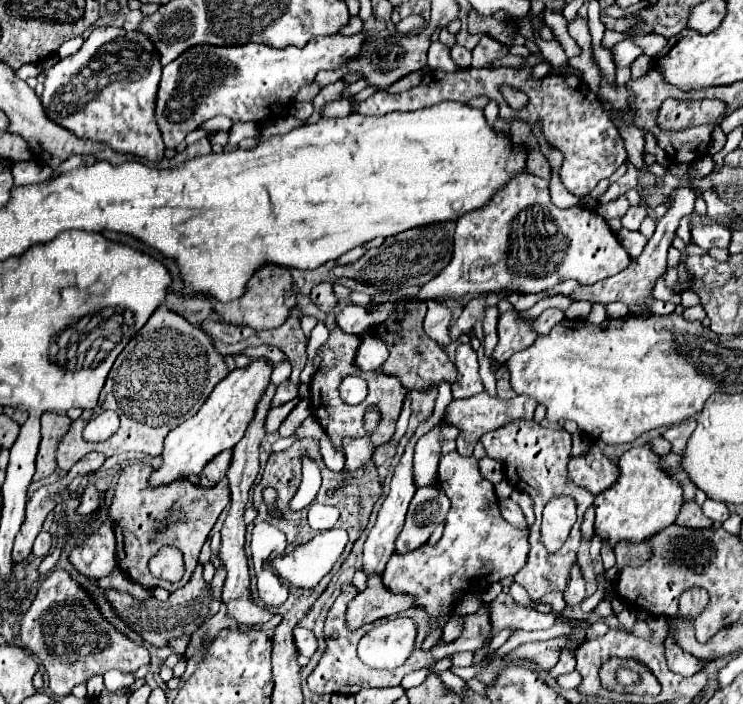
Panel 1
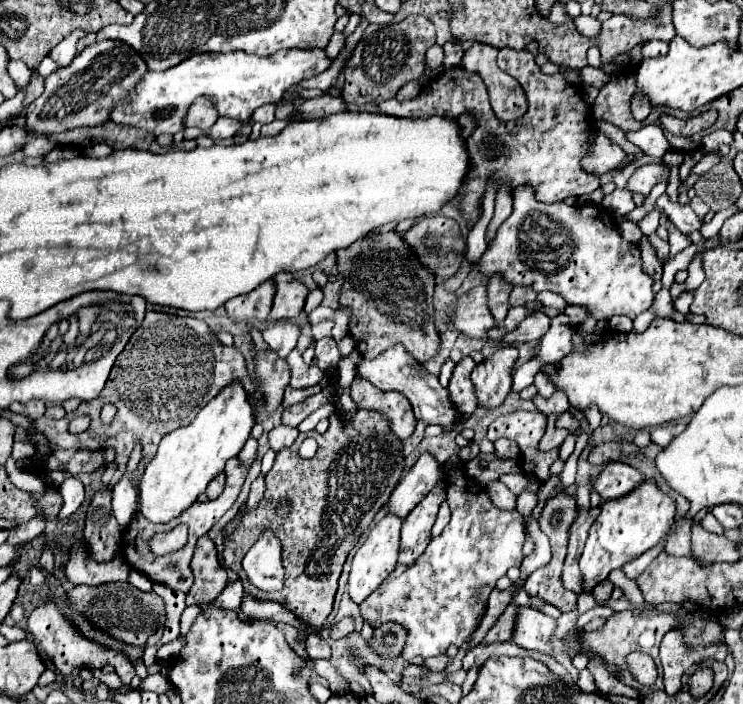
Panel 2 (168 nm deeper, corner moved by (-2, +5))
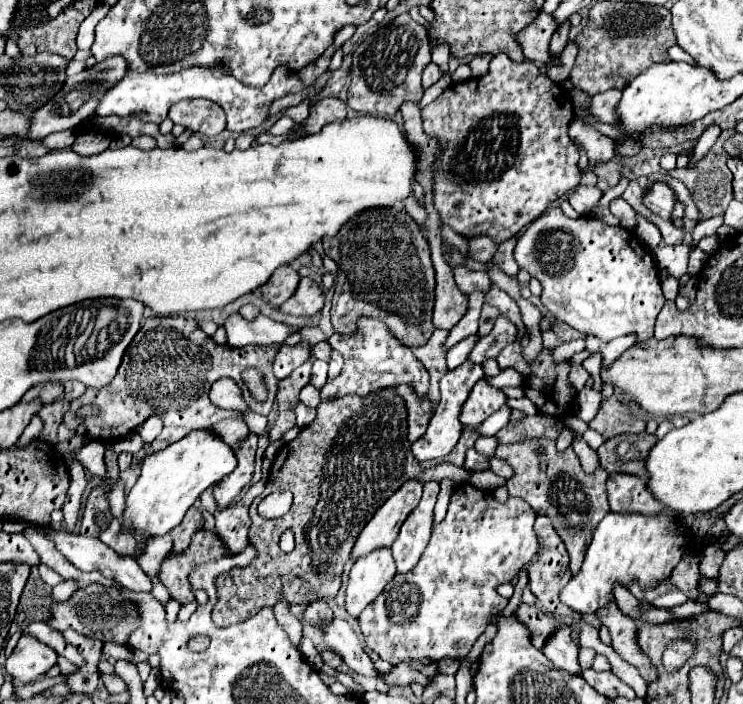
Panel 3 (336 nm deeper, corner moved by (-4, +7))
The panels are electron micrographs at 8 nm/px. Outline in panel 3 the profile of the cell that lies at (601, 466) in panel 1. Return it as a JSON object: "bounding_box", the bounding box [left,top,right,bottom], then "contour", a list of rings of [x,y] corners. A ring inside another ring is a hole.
{"bounding_box":[607,474,663,516],"contour":[[[609,474],[607,496],[611,512],[643,512],[649,516],[663,512],[663,504],[649,492],[647,482],[633,474]]]}

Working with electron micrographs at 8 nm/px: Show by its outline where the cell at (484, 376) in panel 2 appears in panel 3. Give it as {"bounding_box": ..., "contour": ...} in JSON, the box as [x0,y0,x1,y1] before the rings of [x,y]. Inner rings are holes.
{"bounding_box":[461,378,507,426],"contour":[[[481,378],[475,388],[471,390],[465,406],[463,406],[463,412],[461,412],[461,422],[465,426],[477,426],[481,424],[487,416],[491,416],[495,410],[499,410],[503,404],[505,404],[507,396],[493,388],[487,378]]]}

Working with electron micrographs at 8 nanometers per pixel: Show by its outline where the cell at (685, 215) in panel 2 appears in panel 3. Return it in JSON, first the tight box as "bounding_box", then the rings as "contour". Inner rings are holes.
{"bounding_box":[643,182,677,220],"contour":[[[655,182],[647,190],[647,196],[643,198],[643,204],[647,204],[649,210],[657,212],[665,220],[671,220],[671,212],[673,212],[675,202],[677,202],[677,198],[671,192],[671,188],[667,184],[661,184],[661,182]]]}

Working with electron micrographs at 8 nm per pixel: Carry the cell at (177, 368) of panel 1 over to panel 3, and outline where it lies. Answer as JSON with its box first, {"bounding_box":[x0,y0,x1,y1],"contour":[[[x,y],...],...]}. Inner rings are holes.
{"bounding_box":[63,318,277,452],"contour":[[[147,318],[129,348],[125,350],[123,362],[113,382],[103,390],[87,388],[81,398],[71,402],[71,408],[67,410],[63,422],[69,430],[77,430],[81,420],[75,418],[75,412],[85,404],[97,404],[101,408],[99,416],[83,420],[87,428],[85,436],[99,442],[117,442],[131,434],[149,416],[159,414],[159,418],[163,420],[163,432],[153,440],[151,448],[153,452],[163,450],[167,444],[183,438],[191,428],[207,428],[225,418],[243,420],[241,412],[221,410],[209,402],[209,388],[217,378],[233,378],[243,390],[243,398],[249,410],[267,416],[277,392],[277,378],[271,372],[275,352],[275,346],[217,346],[217,342],[199,328],[195,318]],[[249,368],[257,368],[263,374],[263,382],[267,386],[265,402],[257,402],[241,378],[241,374]]]}

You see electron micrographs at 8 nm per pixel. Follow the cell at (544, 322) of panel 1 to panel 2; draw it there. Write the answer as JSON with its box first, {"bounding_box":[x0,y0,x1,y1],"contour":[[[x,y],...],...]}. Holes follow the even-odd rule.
{"bounding_box":[501,312,551,344],"contour":[[[541,312],[529,314],[513,332],[507,332],[501,342],[503,344],[523,344],[523,342],[533,342],[543,338],[543,334],[549,330],[551,318],[547,318]]]}

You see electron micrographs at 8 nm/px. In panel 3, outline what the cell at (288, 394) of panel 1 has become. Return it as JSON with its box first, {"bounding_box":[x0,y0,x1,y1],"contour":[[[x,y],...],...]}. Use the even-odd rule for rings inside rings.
{"bounding_box":[309,362,327,388],"contour":[[[315,362],[309,384],[313,384],[315,388],[323,388],[325,382],[327,382],[327,364],[325,362]]]}

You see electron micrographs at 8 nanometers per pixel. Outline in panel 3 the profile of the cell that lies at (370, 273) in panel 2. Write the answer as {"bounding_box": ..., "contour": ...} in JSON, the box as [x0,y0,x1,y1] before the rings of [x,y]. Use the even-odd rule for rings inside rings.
{"bounding_box":[323,208,435,348],"contour":[[[373,208],[371,212],[363,212],[363,216],[359,216],[359,220],[353,220],[353,224],[347,224],[347,228],[343,228],[343,232],[335,236],[335,240],[323,240],[323,246],[325,254],[337,262],[335,294],[331,308],[331,322],[335,332],[355,334],[357,322],[361,318],[379,318],[405,346],[417,348],[427,344],[435,330],[431,322],[435,300],[435,270],[431,264],[429,244],[421,228],[405,210]]]}

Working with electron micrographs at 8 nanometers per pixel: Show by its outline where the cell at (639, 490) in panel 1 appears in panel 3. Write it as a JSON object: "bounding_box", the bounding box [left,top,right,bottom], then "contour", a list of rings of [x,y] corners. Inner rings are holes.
{"bounding_box":[561,512,691,614],"contour":[[[609,512],[595,528],[593,540],[587,548],[585,562],[577,576],[563,588],[561,600],[569,608],[581,614],[593,614],[597,608],[607,604],[613,594],[613,582],[629,586],[633,578],[639,580],[641,588],[653,588],[661,580],[671,576],[671,570],[679,564],[687,552],[691,530],[675,528],[677,520],[667,514],[645,516],[645,514],[619,514]]]}

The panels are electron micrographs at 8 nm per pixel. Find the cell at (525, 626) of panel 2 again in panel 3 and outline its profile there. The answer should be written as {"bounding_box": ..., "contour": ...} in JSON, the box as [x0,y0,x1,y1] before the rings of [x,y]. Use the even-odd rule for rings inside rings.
{"bounding_box":[543,626,581,674],"contour":[[[569,626],[557,628],[543,644],[543,654],[555,664],[555,668],[563,668],[571,674],[579,674],[581,666],[577,662],[577,646],[569,636]]]}

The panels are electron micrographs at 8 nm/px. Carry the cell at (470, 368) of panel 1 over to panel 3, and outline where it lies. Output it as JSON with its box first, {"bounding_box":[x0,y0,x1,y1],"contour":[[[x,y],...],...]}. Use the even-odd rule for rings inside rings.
{"bounding_box":[413,360,485,462],"contour":[[[467,360],[467,362],[463,362],[461,366],[457,366],[455,370],[449,370],[449,372],[441,378],[441,382],[439,382],[441,398],[439,398],[437,410],[435,410],[431,422],[429,422],[427,432],[425,432],[417,442],[413,442],[413,454],[415,454],[415,458],[417,458],[419,462],[423,462],[423,460],[433,460],[433,458],[439,460],[439,458],[443,458],[445,454],[449,454],[449,452],[455,448],[455,444],[459,442],[459,438],[461,438],[461,434],[463,434],[463,424],[461,424],[461,420],[459,420],[461,408],[463,408],[463,404],[465,404],[465,400],[467,400],[471,388],[475,386],[475,382],[477,382],[479,378],[483,378],[483,376],[485,376],[485,374],[483,374],[483,368],[481,368],[479,364],[471,364],[471,362]]]}

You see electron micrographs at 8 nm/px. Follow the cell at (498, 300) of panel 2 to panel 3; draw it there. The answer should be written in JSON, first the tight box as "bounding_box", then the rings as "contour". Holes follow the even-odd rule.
{"bounding_box":[493,238,519,278],"contour":[[[515,238],[505,240],[503,244],[499,244],[499,250],[493,256],[493,262],[511,278],[515,278],[519,272],[519,266],[515,264],[515,258],[513,258],[513,248],[515,248]]]}

